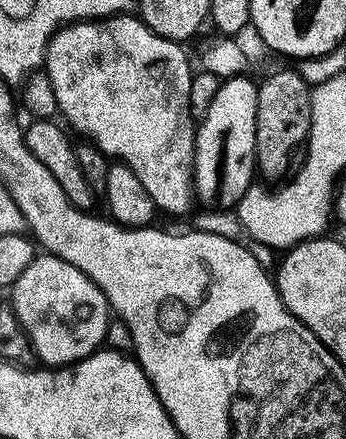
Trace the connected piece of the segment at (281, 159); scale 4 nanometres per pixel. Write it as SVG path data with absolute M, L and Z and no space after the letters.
M277 70L260 79L255 108L255 166L260 177L284 179L290 173L293 157L298 157L309 137L312 95L311 82L297 70Z

